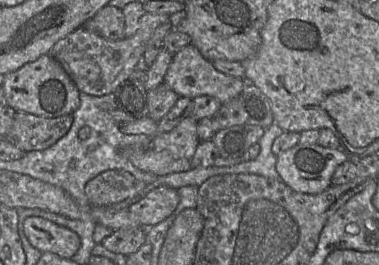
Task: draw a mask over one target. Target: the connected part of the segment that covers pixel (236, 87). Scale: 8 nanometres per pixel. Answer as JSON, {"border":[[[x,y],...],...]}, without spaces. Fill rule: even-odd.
{"border":[[[193,44],[183,47],[173,57],[165,75],[164,83],[180,97],[194,99],[201,95],[217,98],[222,104],[238,96],[245,85],[245,80],[218,71]]]}

